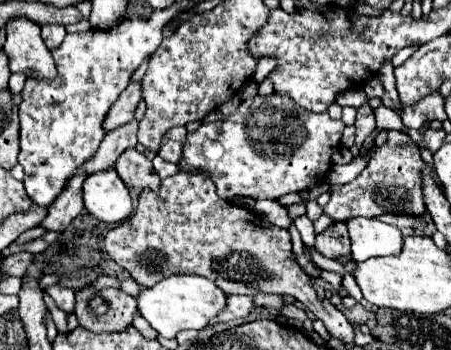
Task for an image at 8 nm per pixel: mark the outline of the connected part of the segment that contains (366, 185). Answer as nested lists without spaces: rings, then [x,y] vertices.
[[[389,129],[387,135],[389,135],[387,143],[375,147],[373,155],[367,161],[367,167],[351,183],[331,187],[331,199],[323,207],[323,211],[333,221],[347,221],[357,215],[377,217],[383,213],[397,213],[397,215],[421,217],[425,213],[427,207],[421,195],[423,159],[419,155],[419,149],[411,141],[411,137],[401,131]]]

